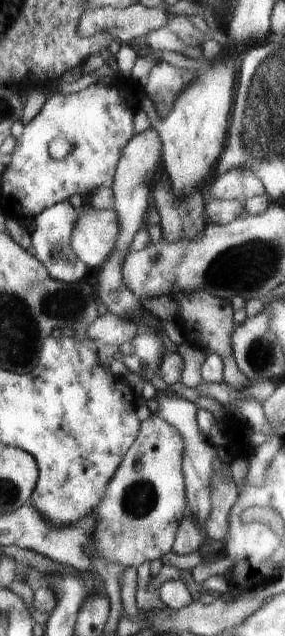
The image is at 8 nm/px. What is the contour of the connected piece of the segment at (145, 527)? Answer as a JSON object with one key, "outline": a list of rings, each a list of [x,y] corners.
{"outline":[[[153,413],[142,422],[142,430],[134,447],[123,460],[122,467],[110,483],[106,493],[107,501],[103,501],[98,532],[96,533],[96,550],[106,558],[117,563],[141,567],[147,561],[155,561],[174,551],[178,533],[182,529],[190,505],[188,500],[188,485],[184,471],[186,457],[186,439],[184,435],[167,418]]]}

